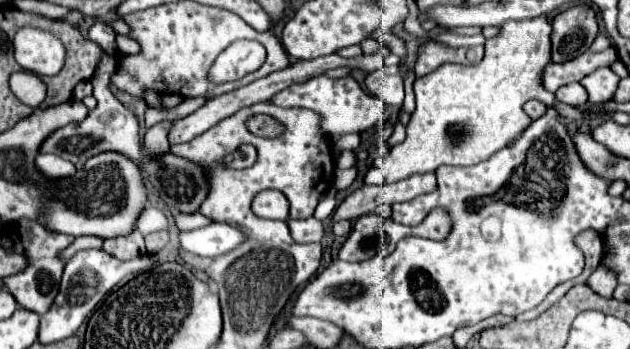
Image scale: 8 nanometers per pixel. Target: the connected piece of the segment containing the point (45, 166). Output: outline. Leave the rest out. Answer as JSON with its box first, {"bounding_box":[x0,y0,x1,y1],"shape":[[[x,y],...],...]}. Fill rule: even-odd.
{"bounding_box":[34,154,76,180],"shape":[[[40,154],[34,164],[46,178],[54,178],[54,180],[68,178],[68,176],[72,176],[76,172],[74,164],[62,160],[62,158],[54,156],[54,154]]]}

